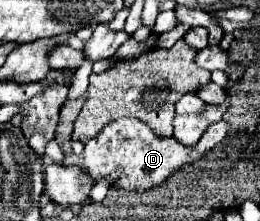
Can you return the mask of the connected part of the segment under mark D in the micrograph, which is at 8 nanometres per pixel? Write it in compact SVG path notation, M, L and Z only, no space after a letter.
M121 117L107 125L99 137L93 137L83 151L83 167L93 183L107 179L113 187L121 187L123 191L147 191L159 183L163 183L173 171L199 161L207 151L211 151L229 131L227 121L217 121L203 133L197 145L183 145L175 137L159 137L145 123Z

